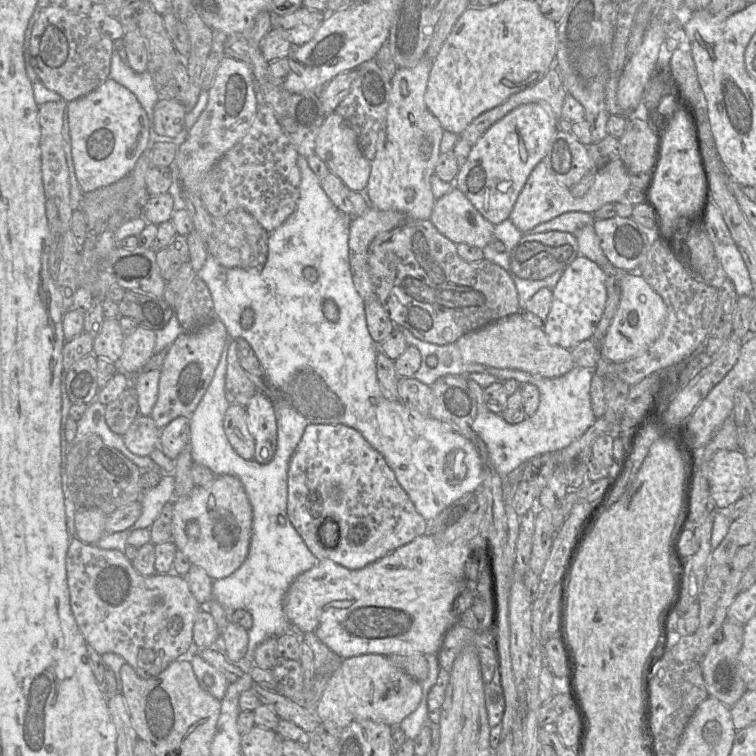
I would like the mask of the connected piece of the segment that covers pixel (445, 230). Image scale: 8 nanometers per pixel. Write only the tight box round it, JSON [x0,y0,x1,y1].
[430,186,494,249]

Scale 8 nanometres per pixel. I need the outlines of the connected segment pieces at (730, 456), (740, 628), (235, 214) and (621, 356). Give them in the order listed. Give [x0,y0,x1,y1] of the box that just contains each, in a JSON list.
[[706,449,746,509],[701,619,747,707],[206,208,270,268],[602,272,667,363]]

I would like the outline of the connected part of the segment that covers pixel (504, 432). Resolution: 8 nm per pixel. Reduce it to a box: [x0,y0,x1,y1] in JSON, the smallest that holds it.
[472,366,597,477]

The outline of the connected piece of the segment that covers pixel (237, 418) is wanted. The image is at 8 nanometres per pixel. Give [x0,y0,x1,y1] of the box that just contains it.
[223,405,255,461]

